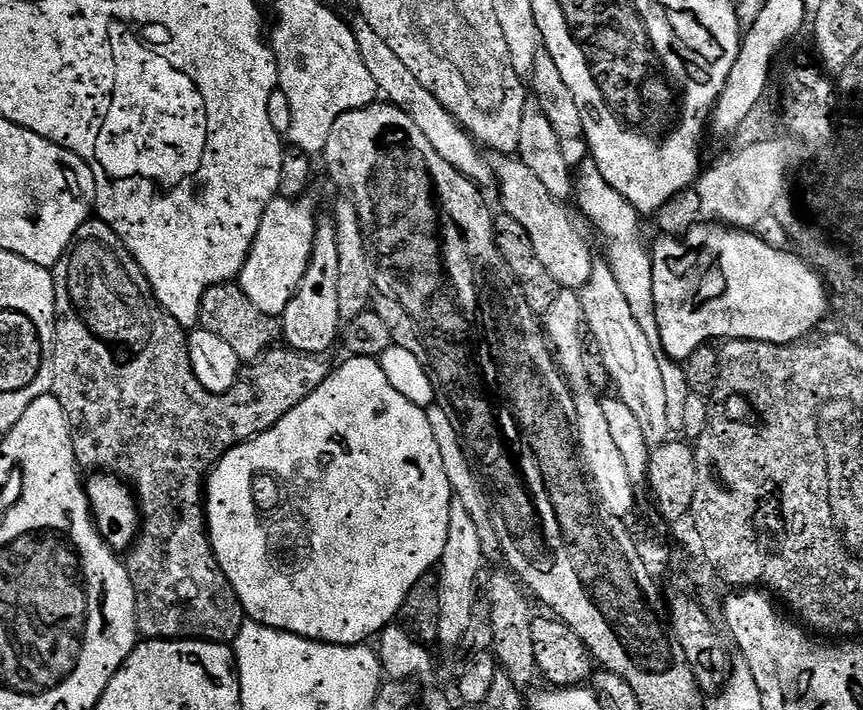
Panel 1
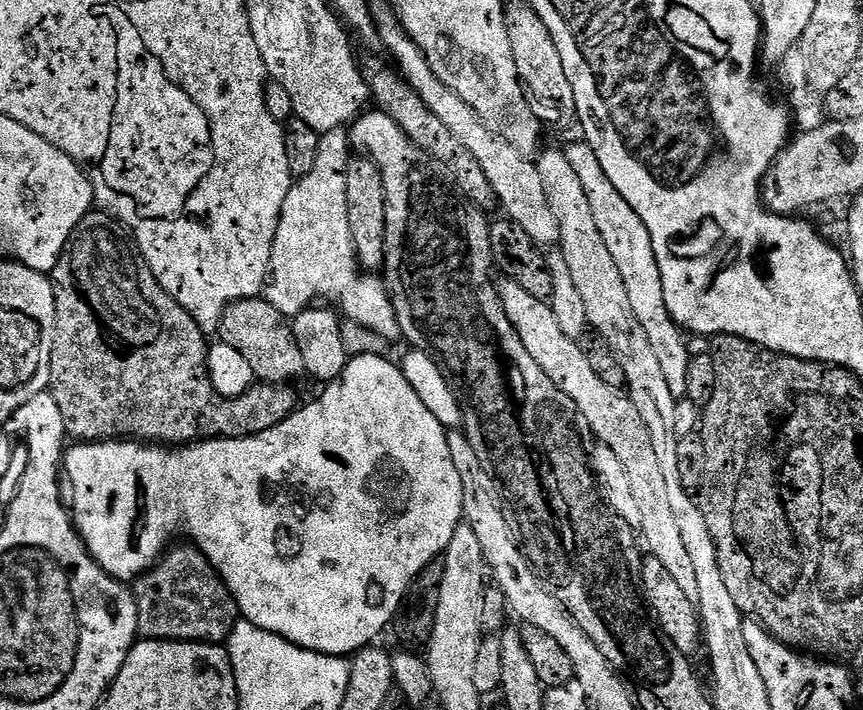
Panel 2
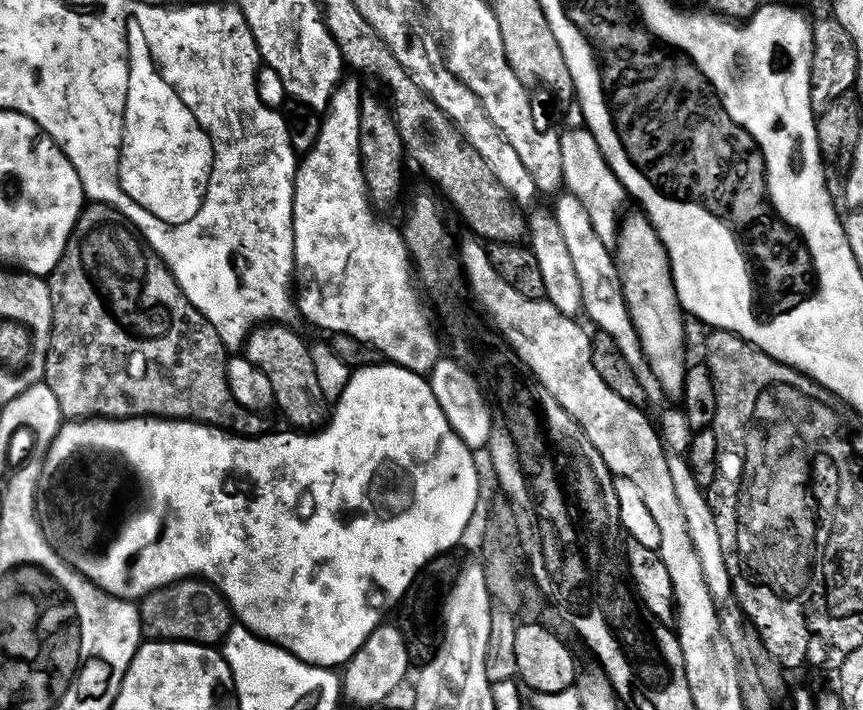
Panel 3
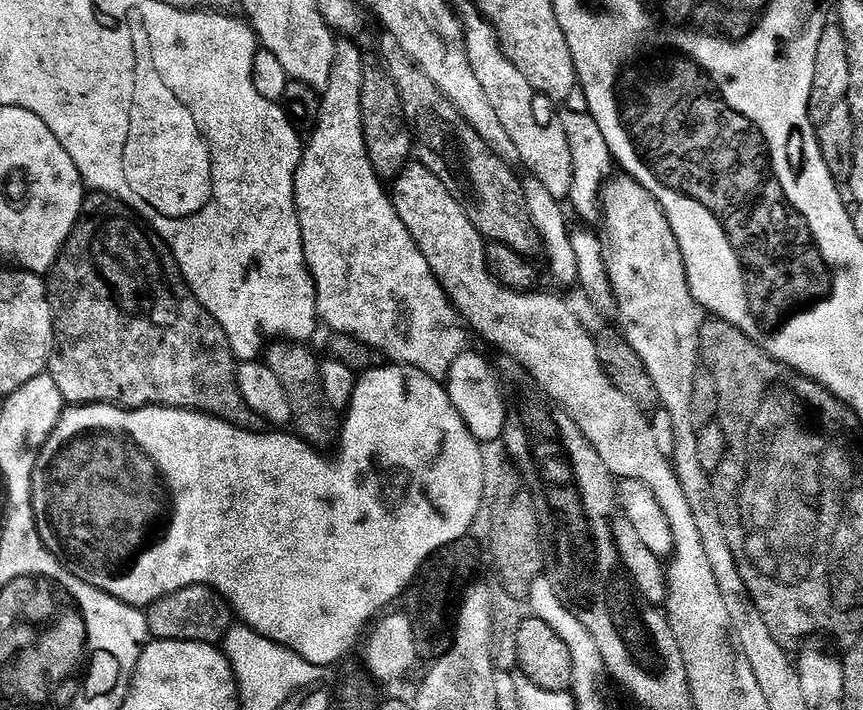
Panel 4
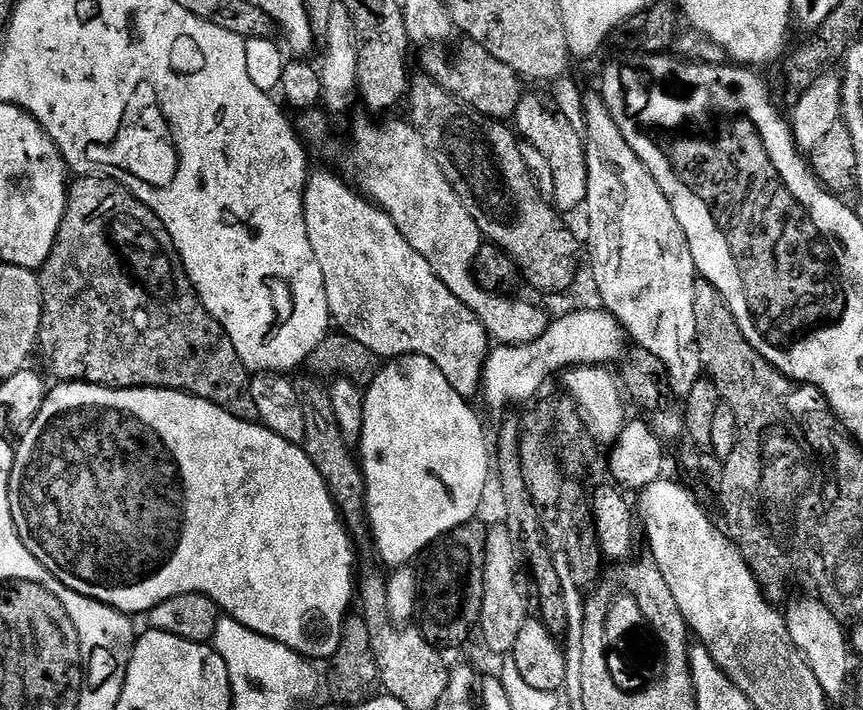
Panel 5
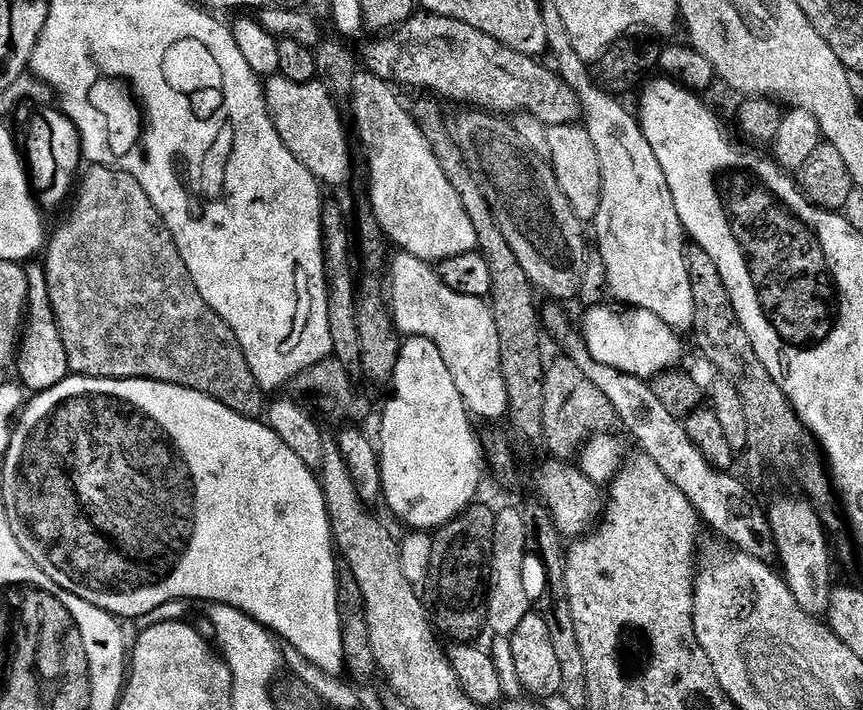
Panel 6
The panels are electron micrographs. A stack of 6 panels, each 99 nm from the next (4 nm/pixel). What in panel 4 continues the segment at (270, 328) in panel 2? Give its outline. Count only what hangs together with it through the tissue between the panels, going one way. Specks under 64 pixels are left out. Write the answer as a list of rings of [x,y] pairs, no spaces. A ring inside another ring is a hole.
[[[276,342],[267,349],[266,363],[274,370],[275,377],[282,382],[293,411],[292,424],[295,435],[305,444],[312,445],[317,450],[324,450],[327,444],[335,445],[340,439],[342,420],[337,409],[330,406],[326,398],[326,390],[322,390],[321,361],[316,360],[314,353],[300,342]]]

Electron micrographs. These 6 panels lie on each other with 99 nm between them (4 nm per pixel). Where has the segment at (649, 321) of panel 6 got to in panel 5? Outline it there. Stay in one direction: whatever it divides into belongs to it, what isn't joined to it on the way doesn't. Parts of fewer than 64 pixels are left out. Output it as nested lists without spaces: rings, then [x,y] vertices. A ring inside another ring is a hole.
[[[584,308],[581,312],[568,312],[549,323],[547,330],[534,342],[519,346],[496,346],[488,353],[484,361],[484,379],[482,397],[500,412],[507,406],[508,400],[516,404],[519,400],[528,400],[544,384],[551,372],[557,374],[573,366],[608,366],[611,360],[619,361],[620,336],[622,325],[608,311],[591,312]]]

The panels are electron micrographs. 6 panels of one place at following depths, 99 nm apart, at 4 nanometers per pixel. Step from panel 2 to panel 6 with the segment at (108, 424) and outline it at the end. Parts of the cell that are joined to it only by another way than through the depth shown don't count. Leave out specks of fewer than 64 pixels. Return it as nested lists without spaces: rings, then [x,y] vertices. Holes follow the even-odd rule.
[[[94,164],[87,169],[89,172],[83,173],[78,184],[78,191],[71,201],[72,209],[68,212],[68,217],[56,228],[56,233],[51,233],[46,244],[46,251],[42,256],[44,266],[44,277],[48,291],[48,306],[51,319],[56,321],[56,329],[60,335],[60,341],[64,347],[64,353],[68,359],[69,373],[79,376],[89,376],[99,380],[153,380],[163,384],[173,384],[182,386],[186,390],[198,390],[198,394],[206,394],[214,398],[214,402],[222,402],[234,414],[245,416],[251,420],[260,420],[266,412],[265,389],[260,387],[259,382],[254,378],[250,370],[250,362],[246,362],[246,354],[230,326],[226,326],[223,320],[214,309],[198,294],[198,286],[194,286],[194,278],[190,278],[190,270],[186,270],[186,262],[182,262],[182,254],[166,226],[166,222],[158,214],[154,202],[146,198],[146,190],[138,186],[138,182],[130,174],[119,172],[117,168],[108,168],[105,164]]]

